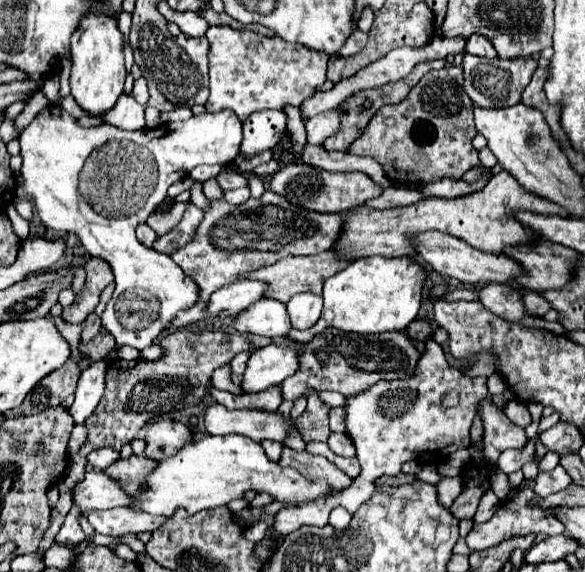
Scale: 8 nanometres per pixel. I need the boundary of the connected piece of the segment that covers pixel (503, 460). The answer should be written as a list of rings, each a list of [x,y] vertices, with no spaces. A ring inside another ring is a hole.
[[[537,436],[531,438],[521,450],[505,450],[499,460],[497,460],[497,466],[509,474],[509,472],[515,472],[515,470],[521,470],[521,466],[525,462],[531,462],[533,456],[535,456],[535,442],[537,442]]]

